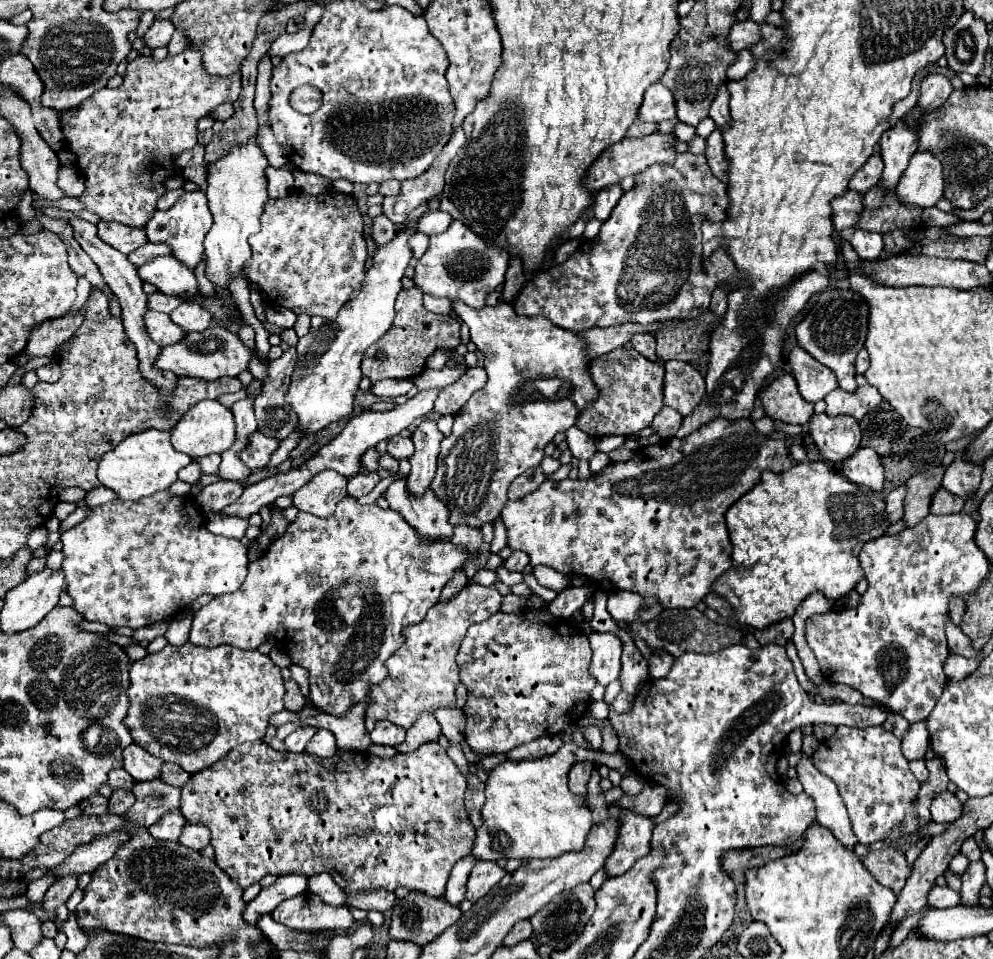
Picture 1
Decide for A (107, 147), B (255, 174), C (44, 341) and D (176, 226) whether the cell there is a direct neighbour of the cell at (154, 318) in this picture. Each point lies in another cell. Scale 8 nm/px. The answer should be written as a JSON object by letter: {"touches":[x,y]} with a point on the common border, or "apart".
{"A":"apart","B":"apart","C":"apart","D":"apart"}

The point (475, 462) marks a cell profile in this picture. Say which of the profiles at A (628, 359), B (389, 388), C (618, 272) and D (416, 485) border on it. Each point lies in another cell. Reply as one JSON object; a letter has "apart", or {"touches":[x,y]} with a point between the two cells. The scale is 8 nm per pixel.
{"A":{"touches":[594,386]},"B":"apart","C":{"touches":[543,317]},"D":{"touches":[436,461]}}

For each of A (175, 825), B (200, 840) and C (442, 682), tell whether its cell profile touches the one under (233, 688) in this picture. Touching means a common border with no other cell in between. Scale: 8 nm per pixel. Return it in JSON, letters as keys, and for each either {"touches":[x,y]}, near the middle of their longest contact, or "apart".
{"A":"apart","B":"apart","C":"apart"}

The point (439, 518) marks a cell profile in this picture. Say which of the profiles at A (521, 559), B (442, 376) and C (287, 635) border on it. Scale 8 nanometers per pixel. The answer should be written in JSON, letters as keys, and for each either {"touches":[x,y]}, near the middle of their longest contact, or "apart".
{"A":"apart","B":"apart","C":{"touches":[415,528]}}

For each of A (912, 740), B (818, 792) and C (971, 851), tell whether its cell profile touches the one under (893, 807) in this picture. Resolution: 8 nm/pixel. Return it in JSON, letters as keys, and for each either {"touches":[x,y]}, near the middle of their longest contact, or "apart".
{"A":{"touches":[902,751]},"B":{"touches":[839,795]},"C":"apart"}

